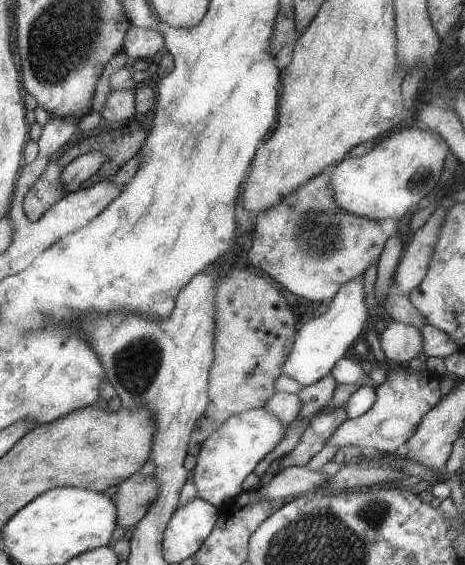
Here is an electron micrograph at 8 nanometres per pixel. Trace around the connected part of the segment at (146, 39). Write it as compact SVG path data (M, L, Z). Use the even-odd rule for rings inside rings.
M137 26L128 29L128 41L124 41L123 52L128 55L130 62L139 59L147 60L150 55L160 51L162 45L164 39L156 27L142 29L142 26Z

